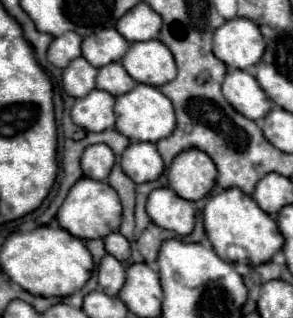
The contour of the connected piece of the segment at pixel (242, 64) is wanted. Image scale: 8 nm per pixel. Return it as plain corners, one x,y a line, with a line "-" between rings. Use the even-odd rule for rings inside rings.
234,18
224,22
214,32
214,54
230,68
246,70
258,64
266,42
256,22
248,18

